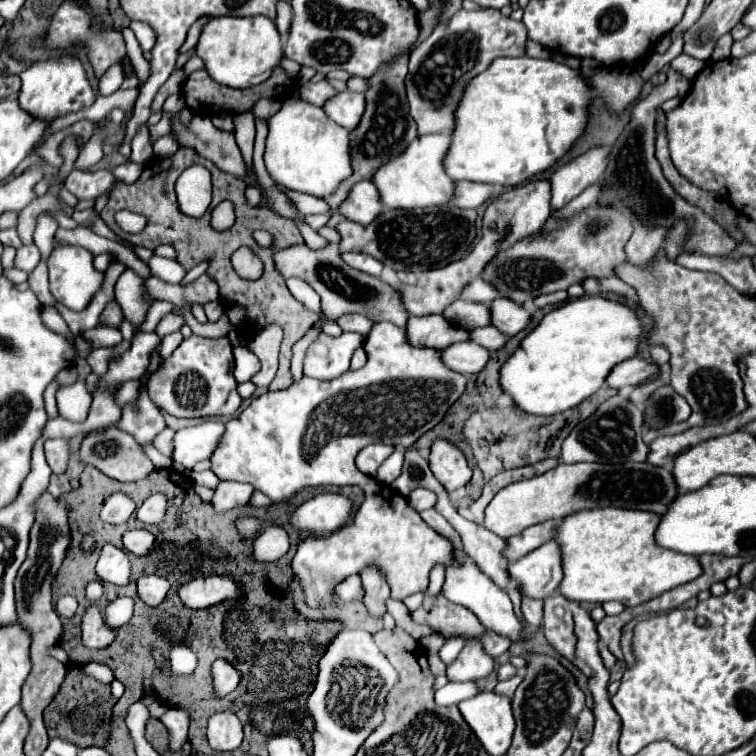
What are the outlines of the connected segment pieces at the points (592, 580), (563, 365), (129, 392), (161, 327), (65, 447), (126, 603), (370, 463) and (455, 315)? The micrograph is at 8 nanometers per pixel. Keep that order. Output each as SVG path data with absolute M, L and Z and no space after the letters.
M618 507L584 509L562 519L556 533L556 543L562 549L564 579L560 591L572 601L620 601L624 607L642 605L664 591L682 583L690 583L702 575L698 557L668 551L656 545L654 533L660 515L650 511L632 511Z
M578 297L562 307L548 313L536 329L532 329L522 341L520 349L500 369L500 385L504 393L512 395L516 405L532 415L556 415L580 405L584 399L594 395L604 383L608 373L622 361L638 355L638 347L644 327L636 311L620 301L606 297Z
M128 381L124 383L120 389L118 389L118 403L120 407L126 403L126 401L132 401L136 397L136 389L138 389L138 383L136 381Z
M170 313L170 315L166 315L166 317L162 317L162 319L160 319L160 323L156 325L154 333L156 333L160 339L164 339L168 333L172 333L172 331L178 331L178 329L182 327L182 323L184 323L184 319L182 319L180 315L176 315L176 313Z
M50 439L48 443L44 443L44 451L52 471L56 475L66 473L68 457L70 457L70 439Z
M118 597L114 603L110 603L106 609L104 609L104 617L106 617L106 623L110 627L120 627L124 623L130 621L134 613L134 599L130 597Z
M370 444L360 450L355 459L355 464L362 473L368 475L368 467L370 467L370 473L376 474L377 468L382 464L382 445L385 444Z
M458 299L444 311L448 319L456 319L456 323L464 323L464 327L484 327L490 325L490 305L488 303L474 303L474 301L462 301Z

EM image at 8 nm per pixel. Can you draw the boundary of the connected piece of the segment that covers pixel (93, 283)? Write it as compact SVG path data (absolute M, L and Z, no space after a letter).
M56 247L50 253L48 259L48 273L50 273L50 291L56 297L58 303L72 311L84 311L94 297L94 293L100 289L104 275L94 269L92 265L92 253L84 247Z

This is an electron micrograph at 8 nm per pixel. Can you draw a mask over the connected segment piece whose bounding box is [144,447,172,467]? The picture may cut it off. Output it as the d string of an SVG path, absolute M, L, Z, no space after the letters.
M144 447L144 451L146 451L146 455L152 459L152 463L154 463L156 467L170 467L170 465L172 465L172 459L168 459L166 455L162 455L158 449L154 449L154 447Z

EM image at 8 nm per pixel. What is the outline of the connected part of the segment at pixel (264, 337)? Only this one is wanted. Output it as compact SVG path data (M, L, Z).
M276 325L266 327L248 343L248 349L260 359L260 371L250 379L256 387L268 387L272 383L278 369L280 343L282 343L282 331Z

